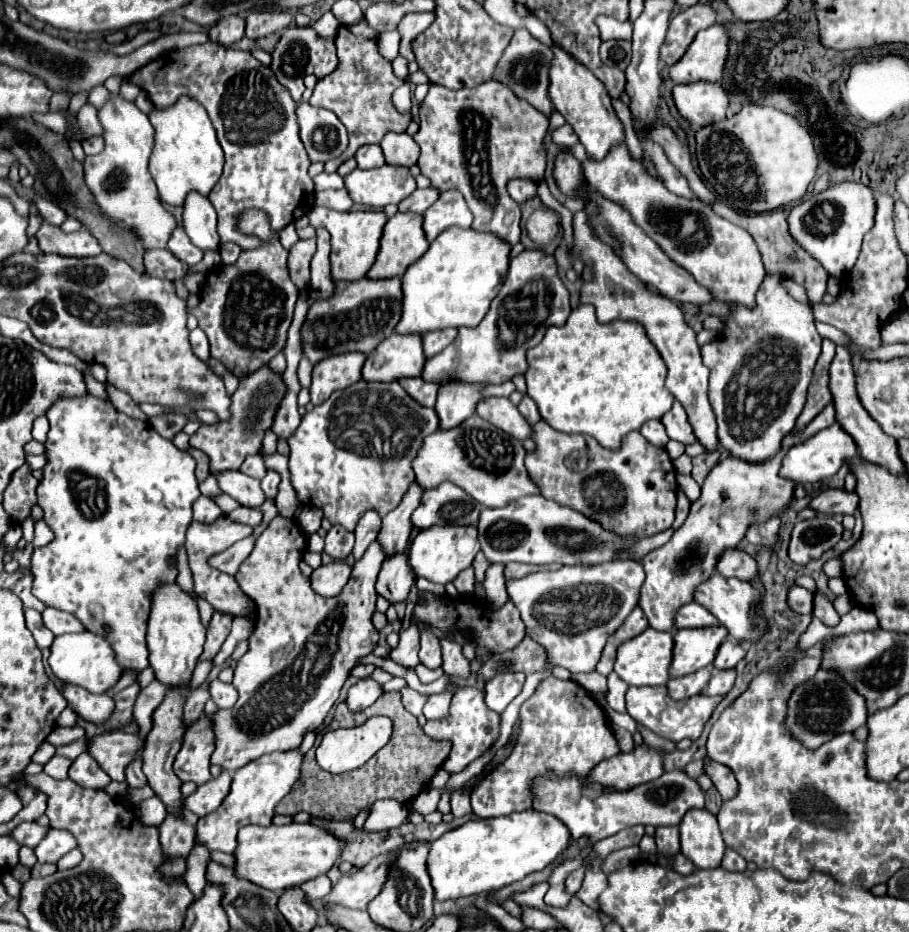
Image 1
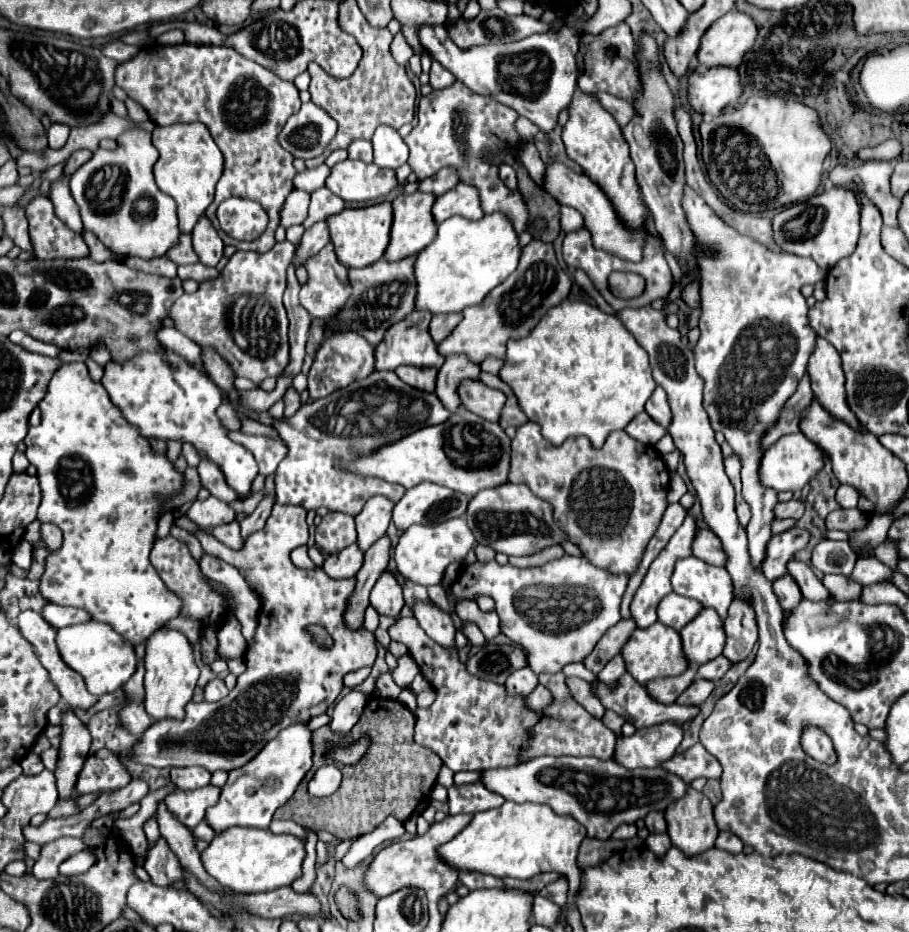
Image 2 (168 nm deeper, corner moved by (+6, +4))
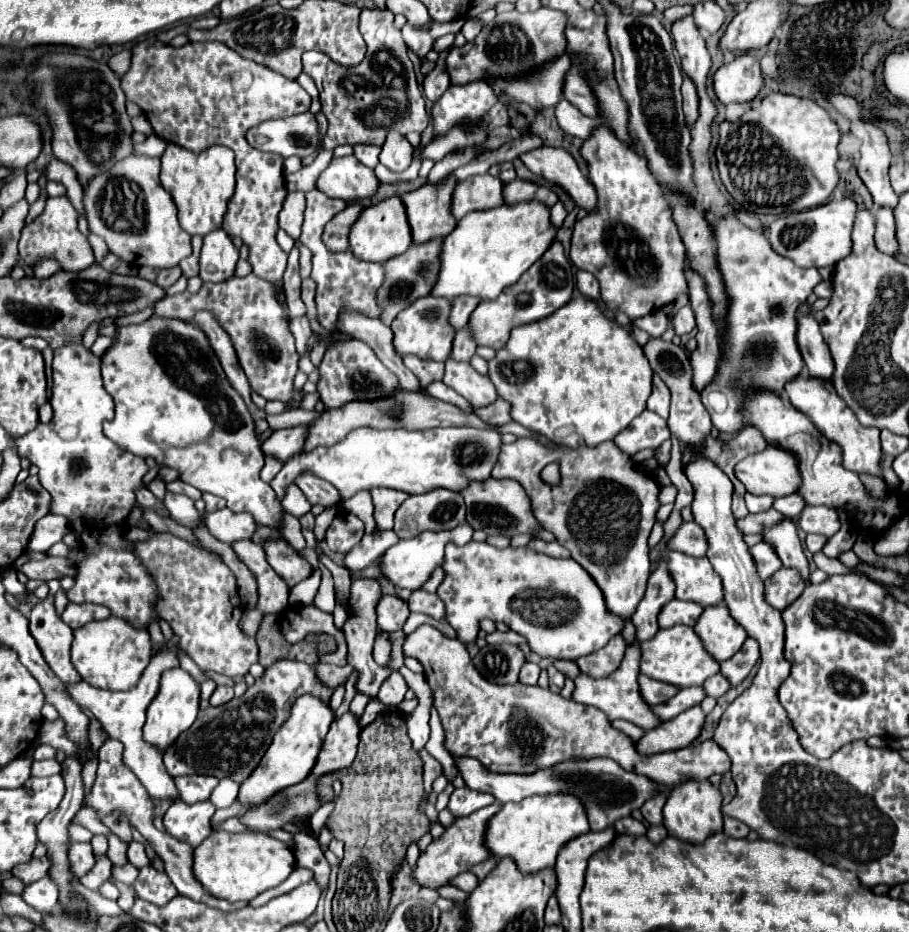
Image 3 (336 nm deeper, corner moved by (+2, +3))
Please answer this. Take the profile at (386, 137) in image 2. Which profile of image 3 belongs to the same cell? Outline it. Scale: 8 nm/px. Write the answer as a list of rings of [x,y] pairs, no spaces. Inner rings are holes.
[[[390,133],[386,137],[386,143],[380,153],[380,163],[388,167],[394,173],[402,173],[410,167],[414,157],[414,147],[408,143],[408,139],[400,133]]]

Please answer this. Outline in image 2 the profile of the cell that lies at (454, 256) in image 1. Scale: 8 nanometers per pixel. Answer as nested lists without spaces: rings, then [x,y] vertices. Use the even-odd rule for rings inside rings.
[[[488,214],[480,220],[452,216],[438,226],[438,234],[414,262],[416,304],[418,312],[452,314],[480,304],[484,296],[502,284],[518,266],[520,246],[512,222],[504,214]]]

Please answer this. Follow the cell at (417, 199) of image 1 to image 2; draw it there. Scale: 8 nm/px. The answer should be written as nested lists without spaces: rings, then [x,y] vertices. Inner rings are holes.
[[[442,168],[440,172],[436,172],[430,178],[424,178],[418,182],[418,190],[420,192],[428,192],[428,194],[444,194],[446,190],[450,190],[452,186],[456,186],[460,180],[456,176],[456,172],[452,168]]]

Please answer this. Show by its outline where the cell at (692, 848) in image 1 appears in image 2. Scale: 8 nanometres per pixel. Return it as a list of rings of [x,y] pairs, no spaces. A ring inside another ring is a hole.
[[[688,788],[686,796],[678,800],[678,804],[672,804],[664,816],[672,844],[686,856],[714,848],[718,828],[712,818],[712,804],[702,792]]]

